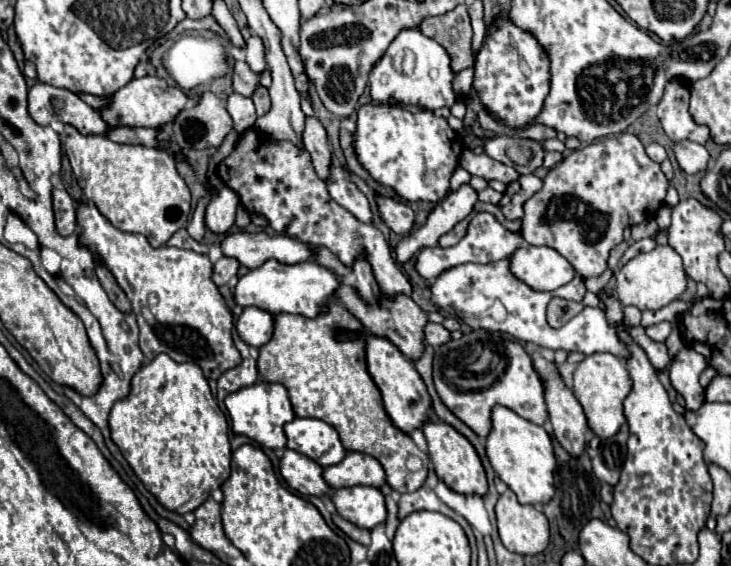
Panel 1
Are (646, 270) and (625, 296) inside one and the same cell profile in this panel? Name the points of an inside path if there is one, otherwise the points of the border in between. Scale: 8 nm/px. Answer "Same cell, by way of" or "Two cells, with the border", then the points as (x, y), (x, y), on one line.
Same cell, by way of (637, 283)

